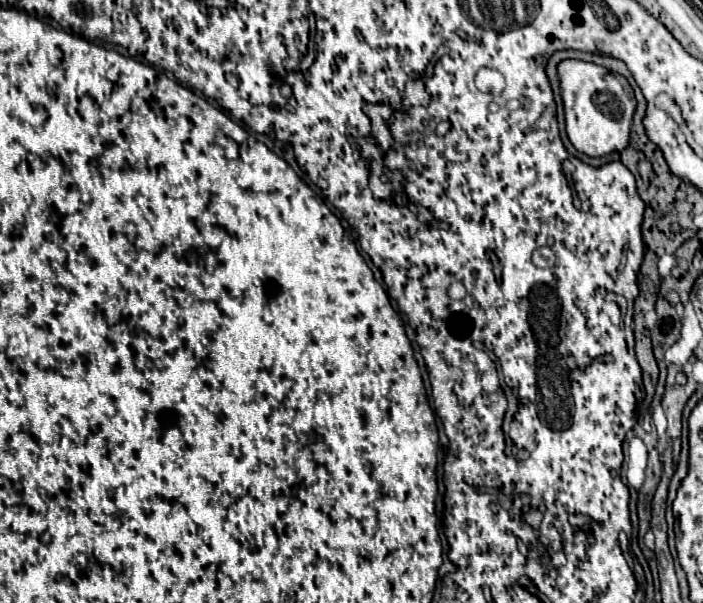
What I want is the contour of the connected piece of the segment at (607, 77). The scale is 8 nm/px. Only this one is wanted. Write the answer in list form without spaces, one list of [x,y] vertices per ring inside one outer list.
[[[565,59],[557,65],[561,97],[565,107],[567,135],[573,147],[589,157],[601,157],[611,151],[621,151],[629,143],[629,129],[635,111],[635,95],[625,77],[589,61]]]

